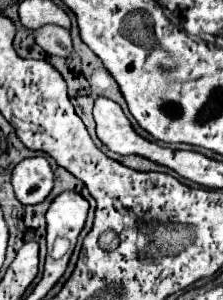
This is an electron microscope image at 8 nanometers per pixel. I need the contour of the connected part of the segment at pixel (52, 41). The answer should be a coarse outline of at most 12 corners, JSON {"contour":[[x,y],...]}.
{"contour":[[42,26],[36,44],[52,56],[70,56],[70,32],[62,26]]}

